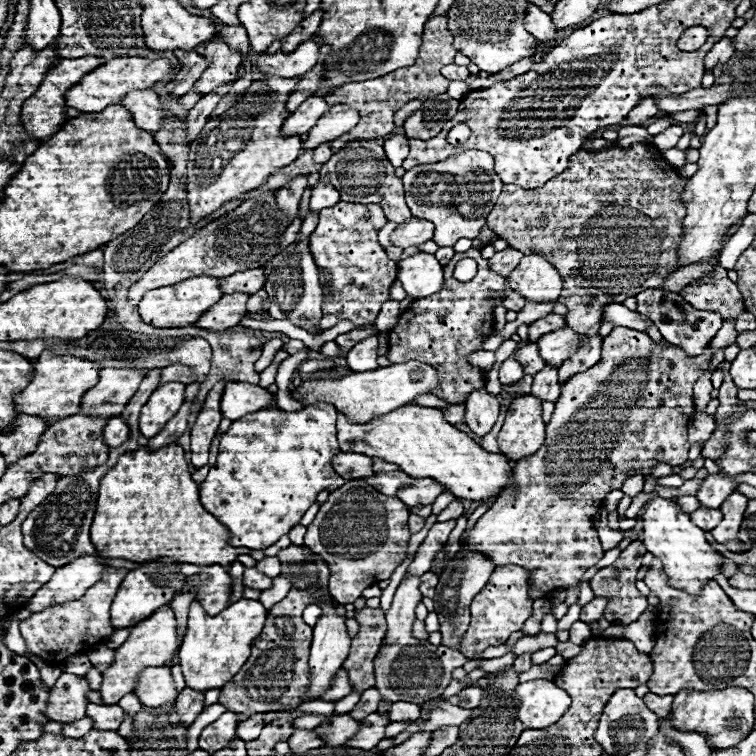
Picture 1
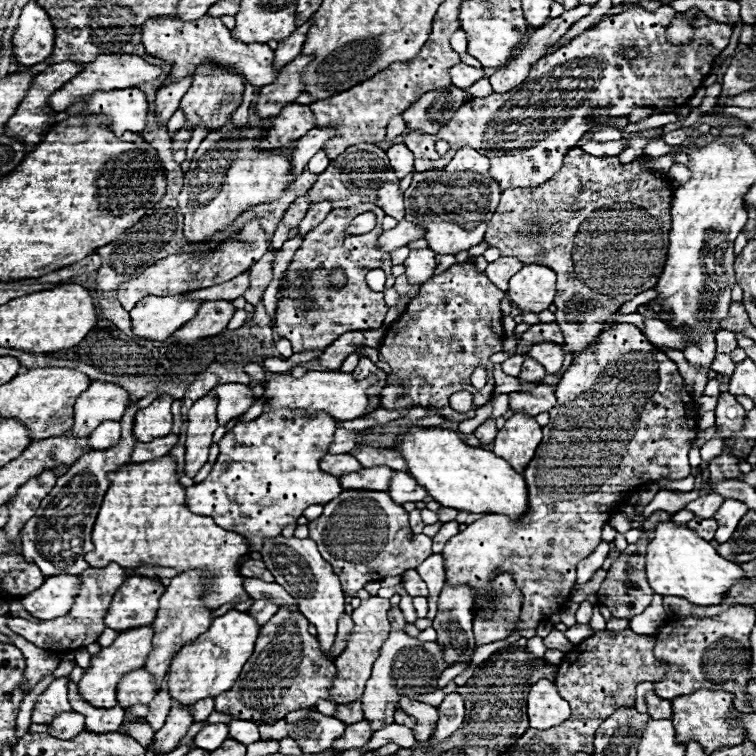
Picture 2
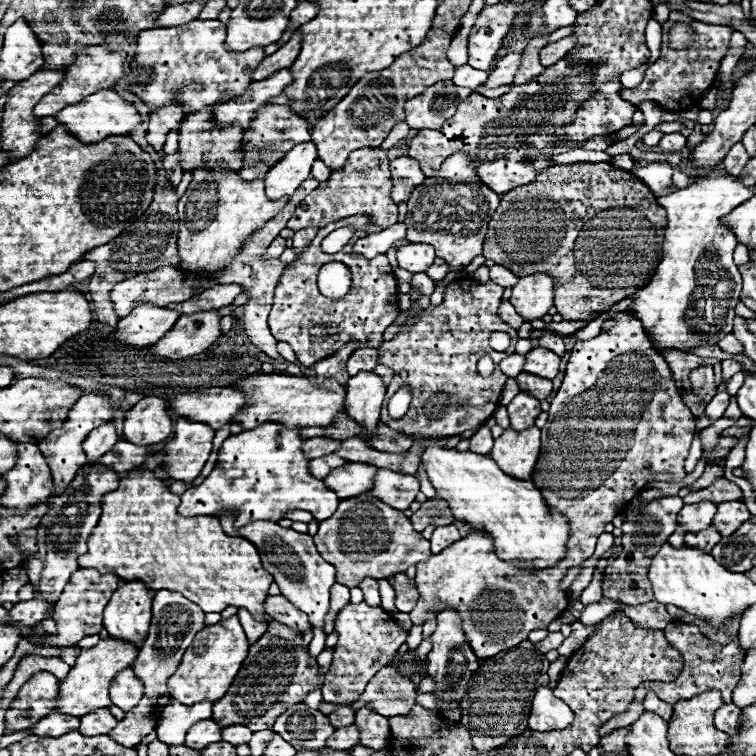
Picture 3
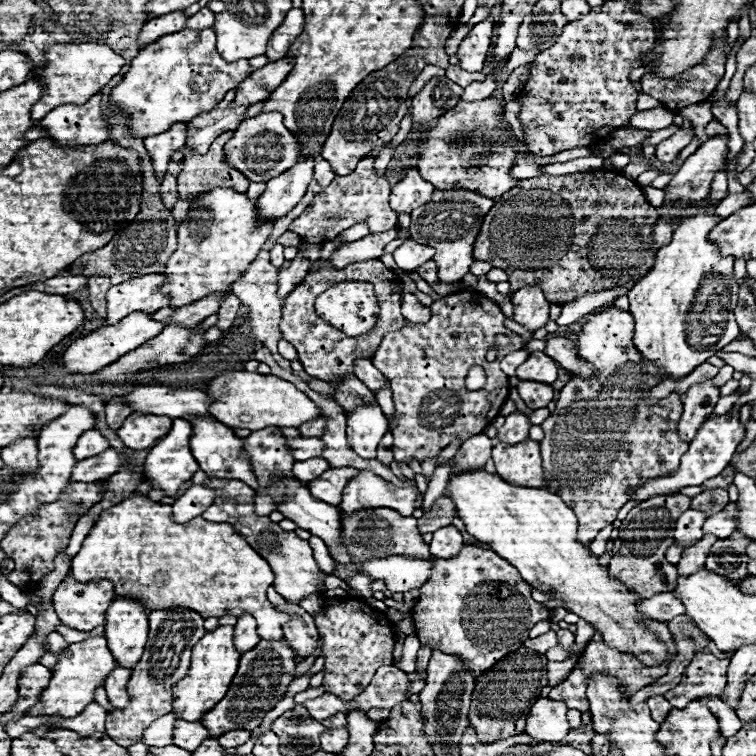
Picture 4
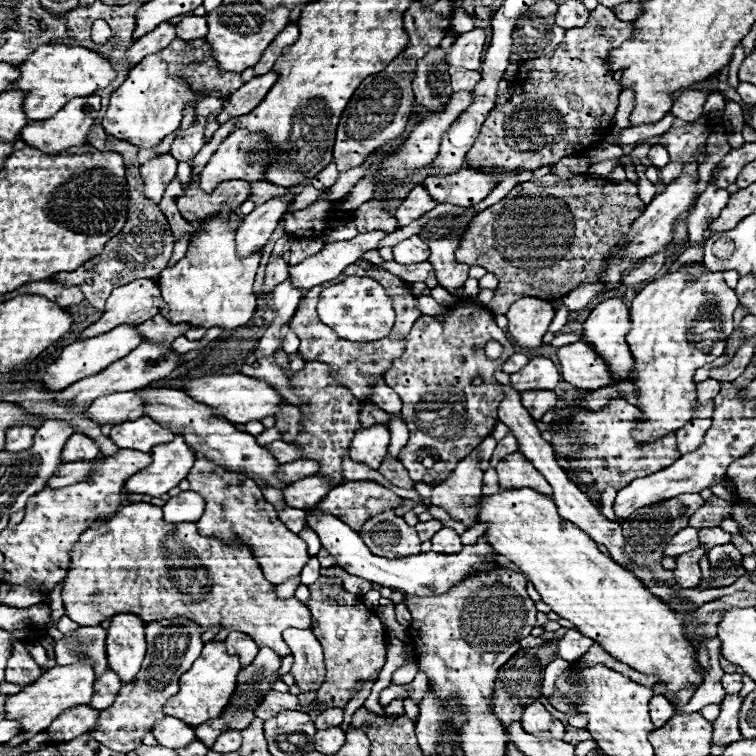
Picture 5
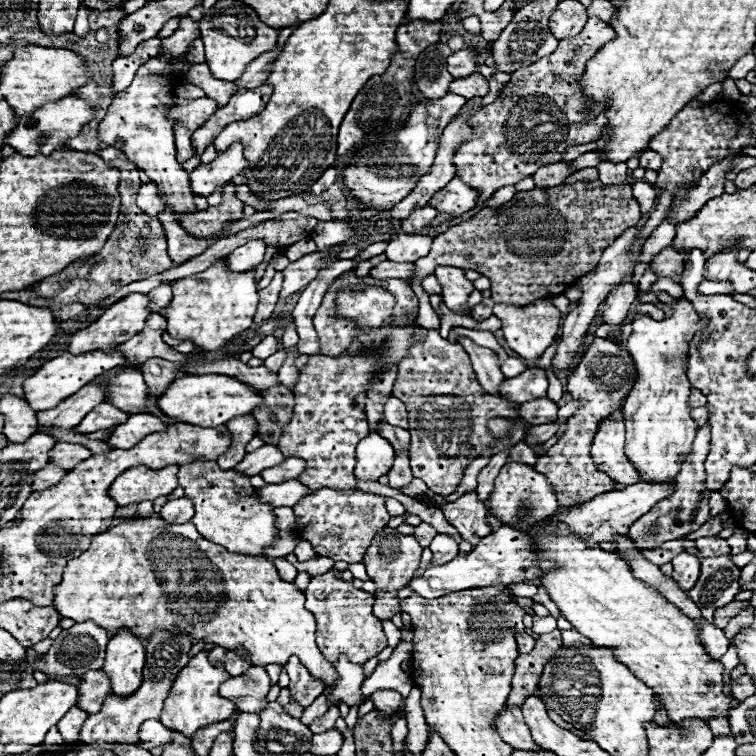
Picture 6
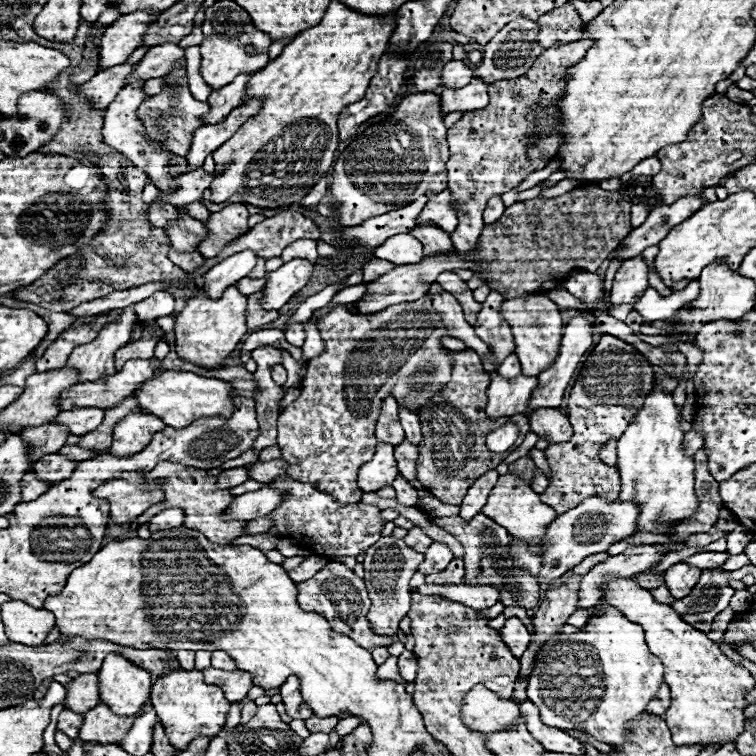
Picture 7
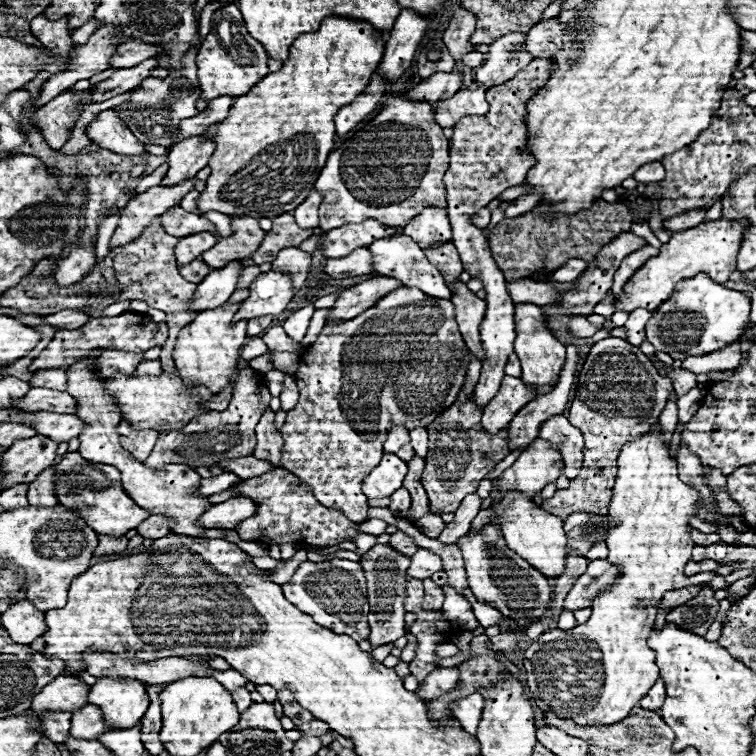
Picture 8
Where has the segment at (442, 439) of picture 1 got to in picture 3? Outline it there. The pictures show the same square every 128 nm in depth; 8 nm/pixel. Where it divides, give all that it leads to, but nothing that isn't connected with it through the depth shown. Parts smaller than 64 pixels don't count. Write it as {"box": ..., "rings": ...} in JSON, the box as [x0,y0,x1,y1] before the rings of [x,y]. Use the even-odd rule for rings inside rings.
{"box":[302,438,570,568],"rings":[[[310,438],[304,442],[302,450],[304,450],[304,456],[308,460],[312,458],[320,458],[320,456],[326,456],[330,452],[336,452],[340,448],[340,442],[338,440],[330,440],[330,438]],[[436,440],[426,442],[422,460],[436,492],[450,504],[456,520],[470,524],[474,530],[492,534],[498,558],[520,560],[532,568],[556,566],[564,558],[570,526],[564,514],[552,510],[532,480],[516,480],[504,474],[488,456],[442,448]]]}

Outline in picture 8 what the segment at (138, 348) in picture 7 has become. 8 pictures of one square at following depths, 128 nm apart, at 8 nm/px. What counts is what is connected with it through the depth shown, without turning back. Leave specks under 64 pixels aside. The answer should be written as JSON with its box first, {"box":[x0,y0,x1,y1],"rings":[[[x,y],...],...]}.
{"box":[94,350,142,378],"rings":[[[104,350],[104,354],[96,358],[94,370],[98,378],[108,378],[114,372],[132,374],[132,370],[136,370],[136,362],[140,360],[142,360],[142,354],[130,354],[122,350]]]}

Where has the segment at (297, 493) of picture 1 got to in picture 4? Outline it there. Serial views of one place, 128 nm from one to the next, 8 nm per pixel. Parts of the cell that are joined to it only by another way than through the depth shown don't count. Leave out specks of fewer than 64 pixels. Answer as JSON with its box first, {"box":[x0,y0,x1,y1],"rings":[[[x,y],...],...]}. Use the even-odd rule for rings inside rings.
{"box":[172,426,294,524],"rings":[[[266,426],[264,430],[250,432],[244,452],[252,456],[252,466],[262,488],[274,484],[274,472],[282,472],[292,478],[294,458],[290,448],[286,446],[286,438],[280,434],[278,428]],[[190,486],[182,496],[178,496],[172,504],[172,520],[178,524],[190,522],[212,504],[214,492],[204,486]],[[262,490],[256,492],[256,514],[258,516],[268,516],[276,508],[278,508],[278,504],[272,500],[272,496],[264,494]]]}

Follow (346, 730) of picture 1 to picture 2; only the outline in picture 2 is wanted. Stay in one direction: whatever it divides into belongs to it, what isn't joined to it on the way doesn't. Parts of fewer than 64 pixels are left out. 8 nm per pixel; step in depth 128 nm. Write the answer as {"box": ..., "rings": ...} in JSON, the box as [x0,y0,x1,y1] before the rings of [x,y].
{"box":[284,708,346,754],"rings":[[[314,708],[292,710],[284,716],[288,736],[296,738],[296,744],[304,754],[318,754],[332,748],[332,742],[346,730],[346,724],[332,716],[324,716]]]}

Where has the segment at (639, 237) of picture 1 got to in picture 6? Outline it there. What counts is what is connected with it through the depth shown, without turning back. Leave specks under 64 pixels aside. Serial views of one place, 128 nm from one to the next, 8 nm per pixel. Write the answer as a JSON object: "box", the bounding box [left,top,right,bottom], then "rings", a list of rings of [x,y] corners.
{"box":[406,180,642,306],"rings":[[[600,180],[594,182],[576,182],[572,186],[556,188],[534,188],[528,192],[518,192],[514,198],[500,210],[482,208],[474,218],[452,226],[450,230],[438,234],[432,242],[432,250],[426,258],[414,262],[414,276],[406,278],[412,286],[416,280],[422,282],[426,276],[436,270],[436,266],[456,266],[464,270],[476,270],[482,276],[492,280],[492,300],[496,304],[514,304],[526,306],[538,298],[554,298],[564,294],[564,290],[580,276],[592,272],[598,264],[600,254],[612,246],[624,230],[636,226],[642,214],[632,198],[632,188],[628,184],[604,186]]]}

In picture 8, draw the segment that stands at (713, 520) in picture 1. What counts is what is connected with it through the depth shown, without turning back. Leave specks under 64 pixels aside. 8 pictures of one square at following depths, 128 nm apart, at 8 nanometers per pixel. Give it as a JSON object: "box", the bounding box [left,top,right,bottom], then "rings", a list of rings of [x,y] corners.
{"box":[662,586,700,610],"rings":[[[686,586],[680,590],[670,590],[662,598],[662,610],[672,610],[676,606],[682,606],[684,602],[688,602],[688,598],[694,598],[698,592],[700,592],[700,586]]]}

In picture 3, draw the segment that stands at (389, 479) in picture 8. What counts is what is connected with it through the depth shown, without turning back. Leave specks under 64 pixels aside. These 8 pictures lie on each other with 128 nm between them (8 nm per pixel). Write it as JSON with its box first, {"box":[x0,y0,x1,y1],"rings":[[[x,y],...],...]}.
{"box":[346,372,384,436],"rings":[[[360,372],[352,376],[346,386],[346,416],[354,420],[366,436],[376,436],[384,392],[382,378],[374,372]]]}

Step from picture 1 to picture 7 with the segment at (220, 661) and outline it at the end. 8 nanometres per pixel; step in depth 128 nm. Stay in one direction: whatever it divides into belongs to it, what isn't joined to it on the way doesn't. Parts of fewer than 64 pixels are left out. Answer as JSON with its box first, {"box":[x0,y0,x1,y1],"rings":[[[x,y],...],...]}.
{"box":[150,670,230,752],"rings":[[[198,670],[172,672],[164,678],[158,678],[152,686],[150,700],[158,712],[162,726],[166,728],[172,746],[178,752],[186,750],[198,736],[214,738],[226,726],[226,714],[230,710],[230,700],[226,700],[224,692],[214,684],[206,684],[202,672]]]}

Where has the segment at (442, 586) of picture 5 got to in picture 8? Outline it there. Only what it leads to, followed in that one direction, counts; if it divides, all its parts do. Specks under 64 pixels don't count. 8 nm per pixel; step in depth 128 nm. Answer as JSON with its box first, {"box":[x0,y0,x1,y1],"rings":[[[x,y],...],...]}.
{"box":[564,512,608,554],"rings":[[[574,512],[564,522],[564,530],[568,536],[566,552],[574,550],[578,554],[586,554],[596,542],[604,542],[608,534],[608,518],[598,514],[586,514],[586,512]]]}

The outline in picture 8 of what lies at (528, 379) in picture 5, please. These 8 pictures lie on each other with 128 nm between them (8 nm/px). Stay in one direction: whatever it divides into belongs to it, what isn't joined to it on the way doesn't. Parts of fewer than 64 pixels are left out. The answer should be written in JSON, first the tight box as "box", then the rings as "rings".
{"box":[482,376,536,434],"rings":[[[504,376],[498,394],[482,412],[484,432],[498,434],[500,430],[504,430],[514,418],[514,414],[518,414],[532,398],[536,398],[536,392],[526,386],[520,378]]]}

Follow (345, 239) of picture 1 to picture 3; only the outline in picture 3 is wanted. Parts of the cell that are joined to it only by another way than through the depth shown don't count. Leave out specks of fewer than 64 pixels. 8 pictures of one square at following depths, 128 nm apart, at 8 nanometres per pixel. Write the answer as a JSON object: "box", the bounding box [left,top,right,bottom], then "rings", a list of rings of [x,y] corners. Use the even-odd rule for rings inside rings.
{"box":[270,214,400,368],"rings":[[[356,214],[350,218],[342,218],[340,222],[332,222],[318,230],[316,238],[310,242],[304,254],[286,266],[278,286],[270,312],[270,330],[276,340],[284,340],[294,348],[294,354],[300,364],[310,368],[312,364],[336,354],[344,342],[360,342],[360,346],[380,346],[384,342],[386,328],[400,314],[398,308],[398,284],[394,272],[388,264],[386,256],[376,256],[374,260],[352,256],[352,246],[366,232],[360,228],[364,224],[372,224],[372,220],[364,214]],[[344,226],[356,226],[358,230],[348,240],[348,244],[338,254],[324,254],[320,244],[322,240]],[[328,262],[344,262],[352,274],[352,286],[342,298],[326,298],[318,290],[318,272]]]}

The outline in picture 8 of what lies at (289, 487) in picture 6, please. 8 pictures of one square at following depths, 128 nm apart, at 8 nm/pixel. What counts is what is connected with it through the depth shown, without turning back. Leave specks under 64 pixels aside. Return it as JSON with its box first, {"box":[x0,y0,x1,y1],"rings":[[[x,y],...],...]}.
{"box":[198,498,256,528],"rings":[[[230,498],[222,504],[210,506],[200,518],[198,524],[204,528],[234,528],[240,520],[256,514],[256,504],[248,498]]]}

